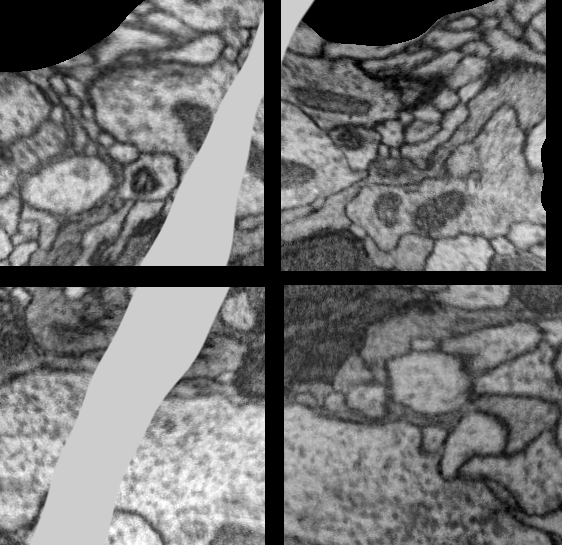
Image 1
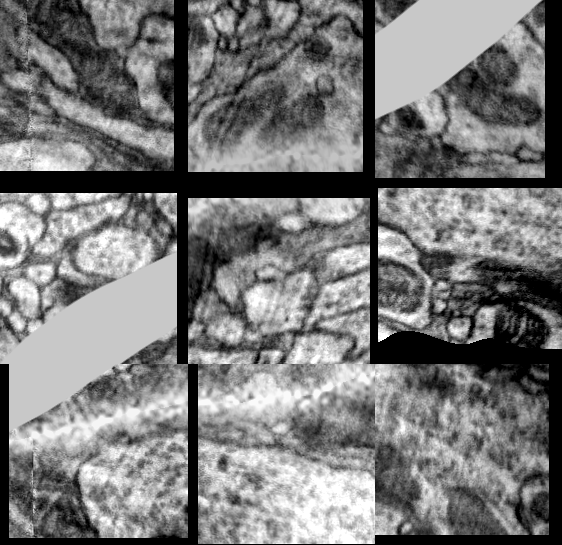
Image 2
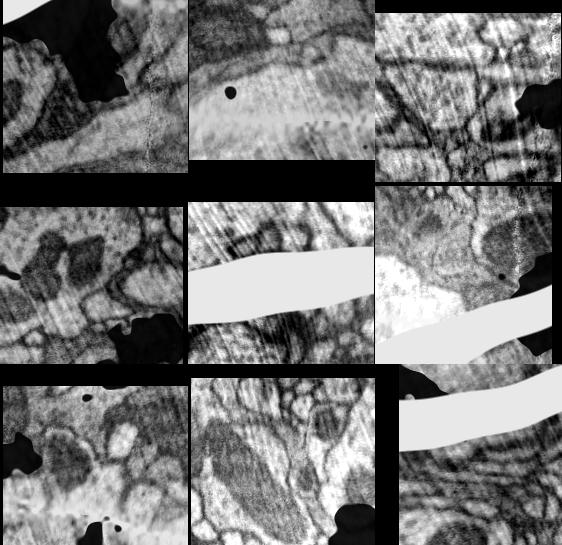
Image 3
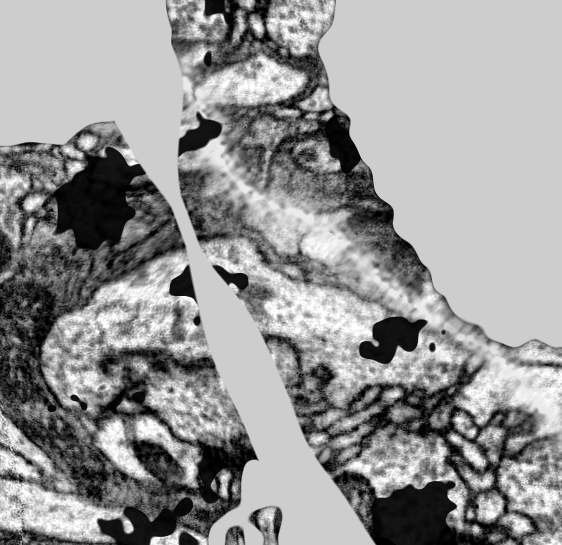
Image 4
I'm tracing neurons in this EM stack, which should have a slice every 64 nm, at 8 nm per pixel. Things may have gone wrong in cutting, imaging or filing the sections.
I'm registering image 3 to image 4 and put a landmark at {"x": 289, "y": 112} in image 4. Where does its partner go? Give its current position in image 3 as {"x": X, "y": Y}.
{"x": 122, "y": 313}

